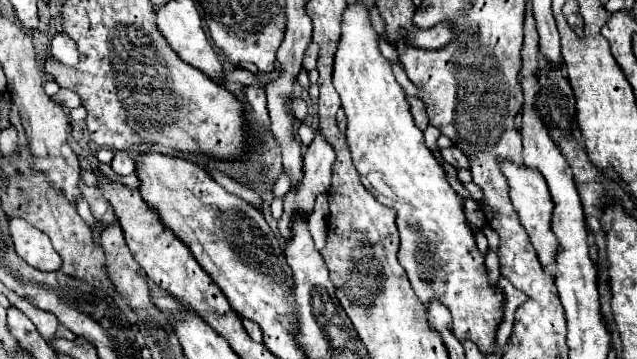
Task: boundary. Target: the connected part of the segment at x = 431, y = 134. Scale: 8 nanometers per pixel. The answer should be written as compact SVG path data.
M428 125L428 129L424 131L424 137L426 137L426 145L428 145L428 149L436 155L436 159L438 161L442 161L442 155L440 155L440 149L438 149L438 145L436 145L436 139L440 137L440 131L436 129L436 127L432 127L432 125Z

